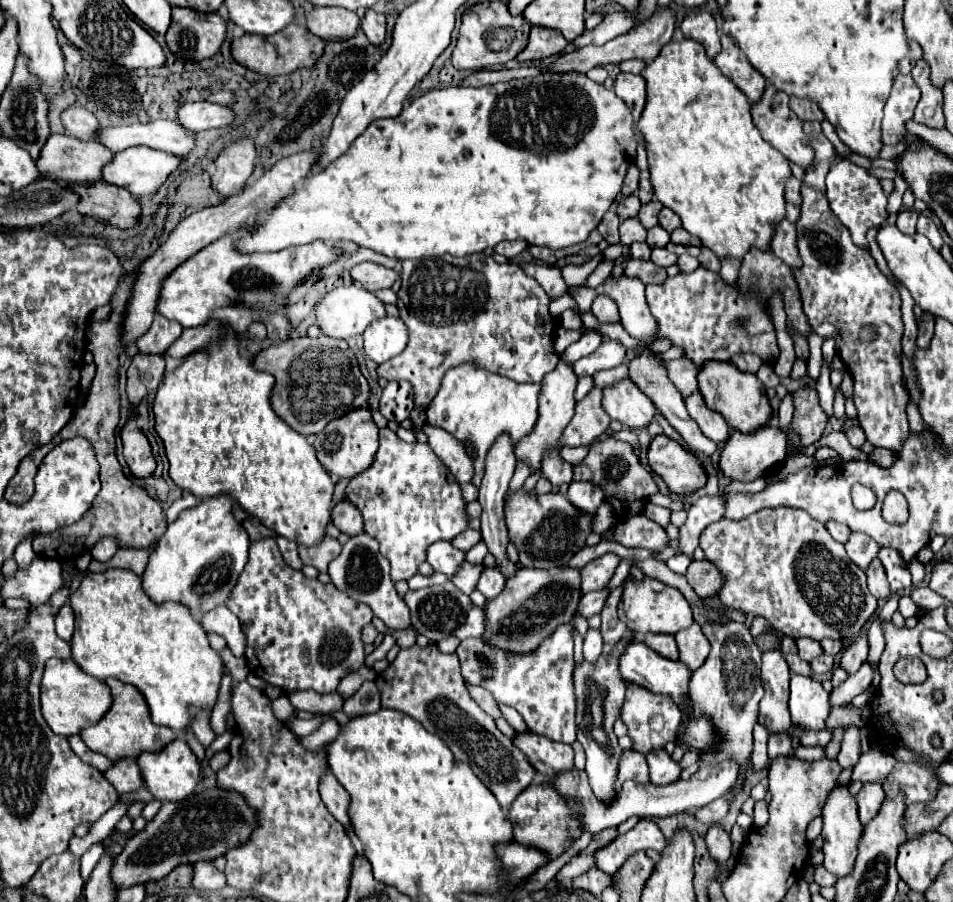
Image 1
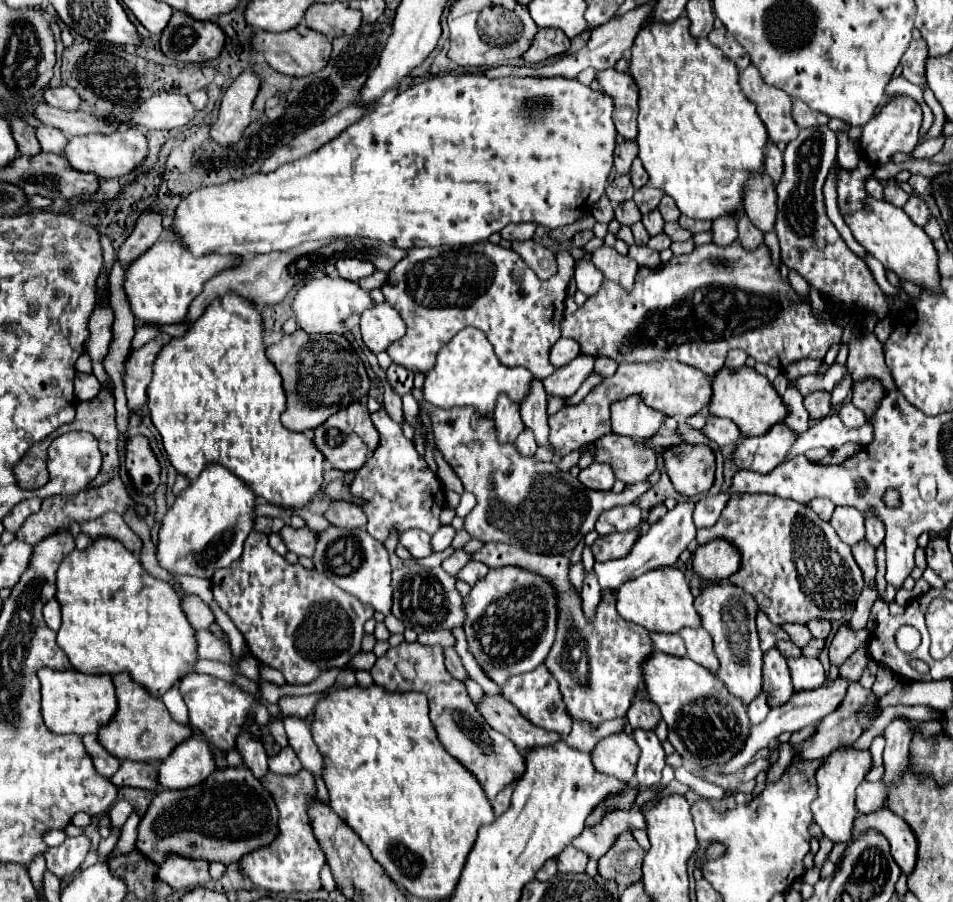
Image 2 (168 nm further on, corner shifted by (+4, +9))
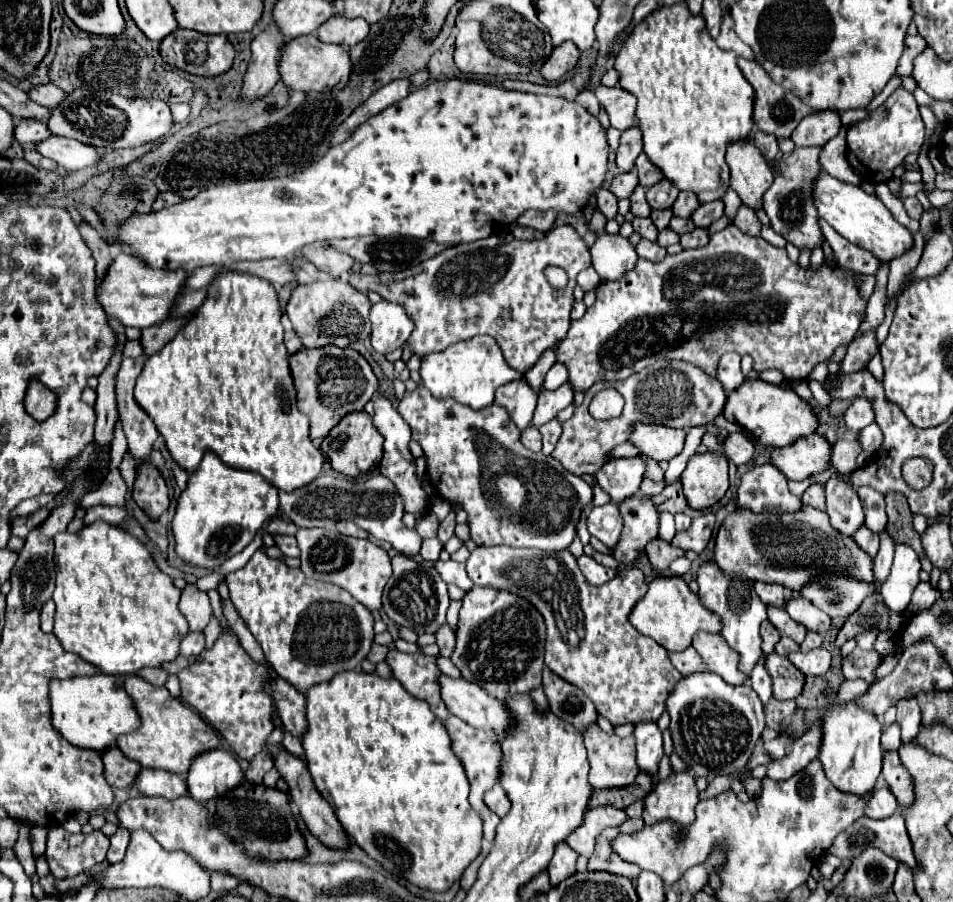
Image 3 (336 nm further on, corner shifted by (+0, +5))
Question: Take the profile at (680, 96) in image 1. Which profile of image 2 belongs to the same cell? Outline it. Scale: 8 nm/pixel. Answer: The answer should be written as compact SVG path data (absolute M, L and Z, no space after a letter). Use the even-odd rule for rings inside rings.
M680 16L678 20L670 22L670 24L662 24L662 22L650 22L646 24L636 40L634 40L634 46L632 46L632 58L630 58L630 74L632 78L636 80L638 88L640 88L640 100L638 100L638 106L640 106L640 114L638 114L638 148L640 148L640 160L650 176L650 184L654 188L660 188L664 190L664 194L672 196L678 210L688 216L688 218L694 218L694 220L718 220L720 216L734 216L734 214L740 214L744 212L744 184L748 184L748 178L752 174L764 174L764 148L768 144L768 132L766 132L766 126L762 124L762 120L758 118L756 114L756 108L752 106L752 102L746 100L746 96L742 94L740 86L738 86L738 70L736 66L720 56L722 52L718 48L714 48L708 38L694 38L690 36L688 32L688 18L686 16Z

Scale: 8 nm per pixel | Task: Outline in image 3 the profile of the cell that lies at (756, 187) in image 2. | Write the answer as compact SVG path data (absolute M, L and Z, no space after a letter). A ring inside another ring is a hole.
M736 140L728 146L726 164L730 166L730 188L750 208L760 208L764 192L772 186L770 164L760 156L754 142Z

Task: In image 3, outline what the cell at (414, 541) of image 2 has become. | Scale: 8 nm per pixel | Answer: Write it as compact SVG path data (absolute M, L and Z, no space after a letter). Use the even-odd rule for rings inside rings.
M374 474L370 478L318 476L316 480L312 480L312 484L306 484L296 492L280 490L280 510L298 528L328 526L328 520L350 520L364 528L370 536L390 542L392 548L404 556L416 556L422 544L422 538L414 530L408 530L402 522L404 504L400 500L400 492L396 492L396 486L380 474Z

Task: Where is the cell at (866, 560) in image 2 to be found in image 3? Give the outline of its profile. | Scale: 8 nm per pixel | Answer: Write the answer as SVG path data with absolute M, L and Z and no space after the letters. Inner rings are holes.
M866 524L854 532L854 540L856 540L858 546L860 546L862 550L866 550L872 558L876 556L876 552L878 552L878 534L876 534L876 532L870 532L870 530L866 528Z

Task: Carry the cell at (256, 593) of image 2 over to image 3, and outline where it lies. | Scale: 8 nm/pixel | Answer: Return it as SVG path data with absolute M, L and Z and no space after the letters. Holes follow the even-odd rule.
M256 550L248 564L236 572L230 572L226 580L232 604L248 624L266 660L280 678L288 680L300 692L306 692L310 686L330 680L342 670L354 670L368 656L374 640L372 614L342 588L336 588L328 582L310 580L302 574L300 568L288 568L282 560L268 558L262 550Z

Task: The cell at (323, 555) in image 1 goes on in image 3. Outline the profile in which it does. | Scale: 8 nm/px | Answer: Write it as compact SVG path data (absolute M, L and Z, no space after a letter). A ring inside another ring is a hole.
M272 534L276 546L282 550L284 556L292 556L292 558L298 558L300 556L300 550L298 550L298 544L296 544L296 538L294 536L280 536L280 534Z

